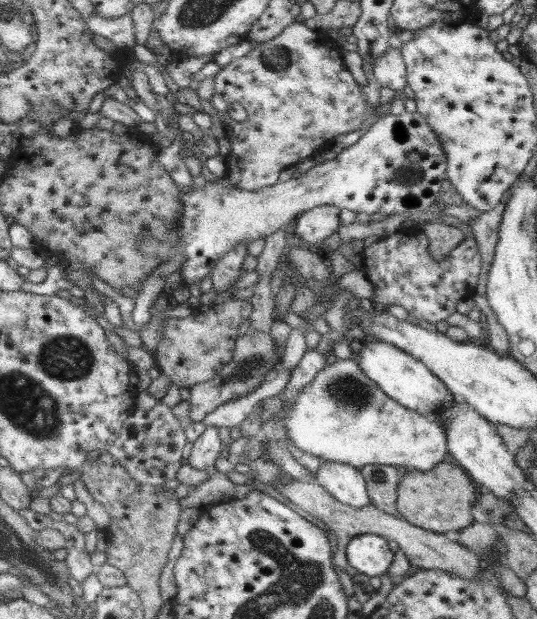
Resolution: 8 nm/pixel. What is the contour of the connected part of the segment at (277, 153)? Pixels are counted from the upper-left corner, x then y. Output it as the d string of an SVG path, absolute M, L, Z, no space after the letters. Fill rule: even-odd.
M296 20L287 26L281 34L277 37L268 40L267 42L258 43L255 49L251 49L245 56L241 58L236 58L220 69L219 72L214 76L214 86L213 86L213 97L211 98L211 104L214 106L215 110L218 112L220 120L226 121L226 126L224 127L226 132L226 138L231 142L231 151L226 155L226 178L231 182L232 186L248 191L256 191L266 186L271 186L273 183L279 181L280 172L289 167L294 166L303 159L316 156L320 150L330 148L333 143L335 136L339 134L348 134L352 131L357 131L364 120L371 118L374 108L373 105L367 105L367 101L363 99L363 93L361 92L361 87L353 76L351 72L348 71L347 67L343 64L342 50L340 46L334 42L329 36L327 36L324 31L311 31L304 26L303 23L299 23ZM231 103L239 103L247 111L248 117L243 122L237 122L235 120L229 121L229 116L227 109L230 107Z

